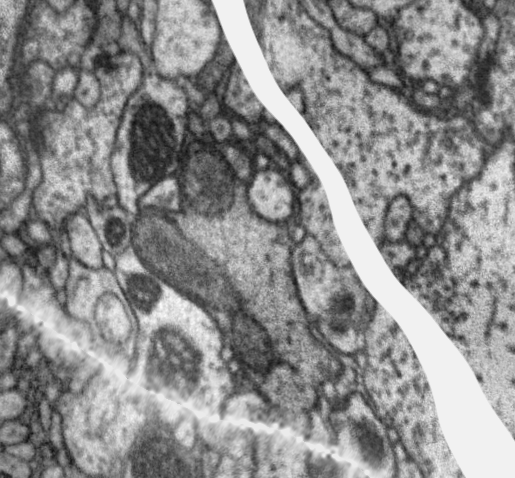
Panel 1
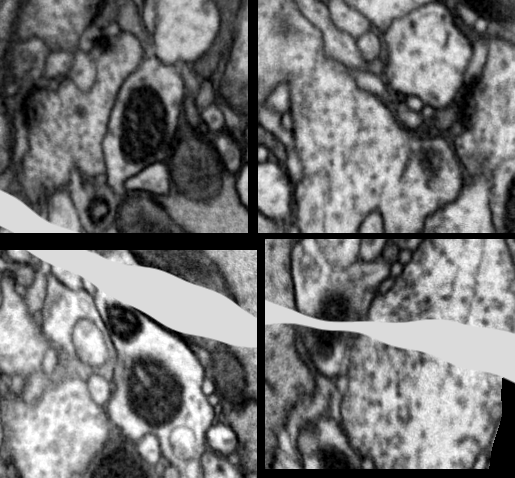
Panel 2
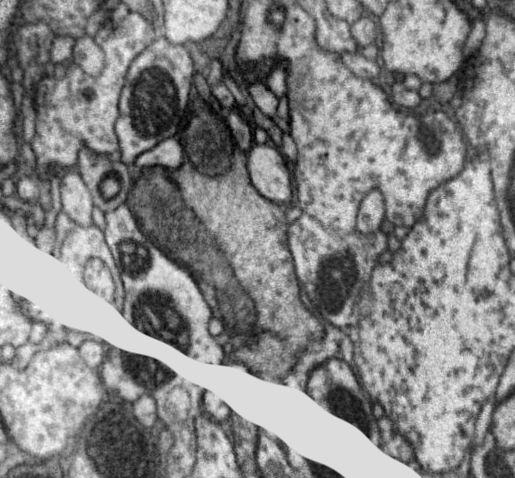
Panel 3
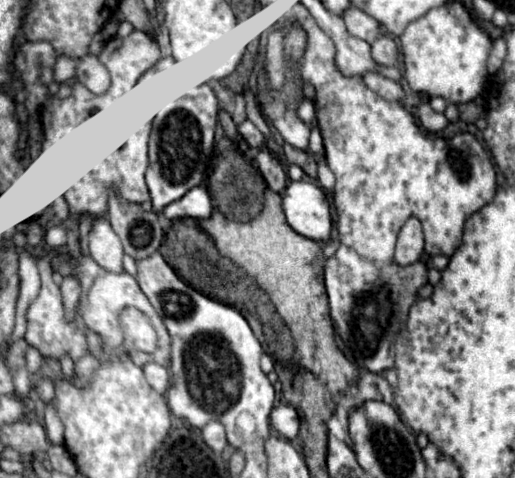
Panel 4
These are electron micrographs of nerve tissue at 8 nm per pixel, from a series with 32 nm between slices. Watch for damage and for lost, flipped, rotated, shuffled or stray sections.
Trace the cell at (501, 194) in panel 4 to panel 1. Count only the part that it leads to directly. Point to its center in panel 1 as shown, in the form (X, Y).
(474, 329)

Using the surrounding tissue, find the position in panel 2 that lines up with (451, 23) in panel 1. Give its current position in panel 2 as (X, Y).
(441, 42)

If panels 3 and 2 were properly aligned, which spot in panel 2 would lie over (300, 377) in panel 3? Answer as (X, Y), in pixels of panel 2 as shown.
(289, 430)

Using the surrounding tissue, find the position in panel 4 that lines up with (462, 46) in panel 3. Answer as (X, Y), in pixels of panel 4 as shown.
(486, 65)

